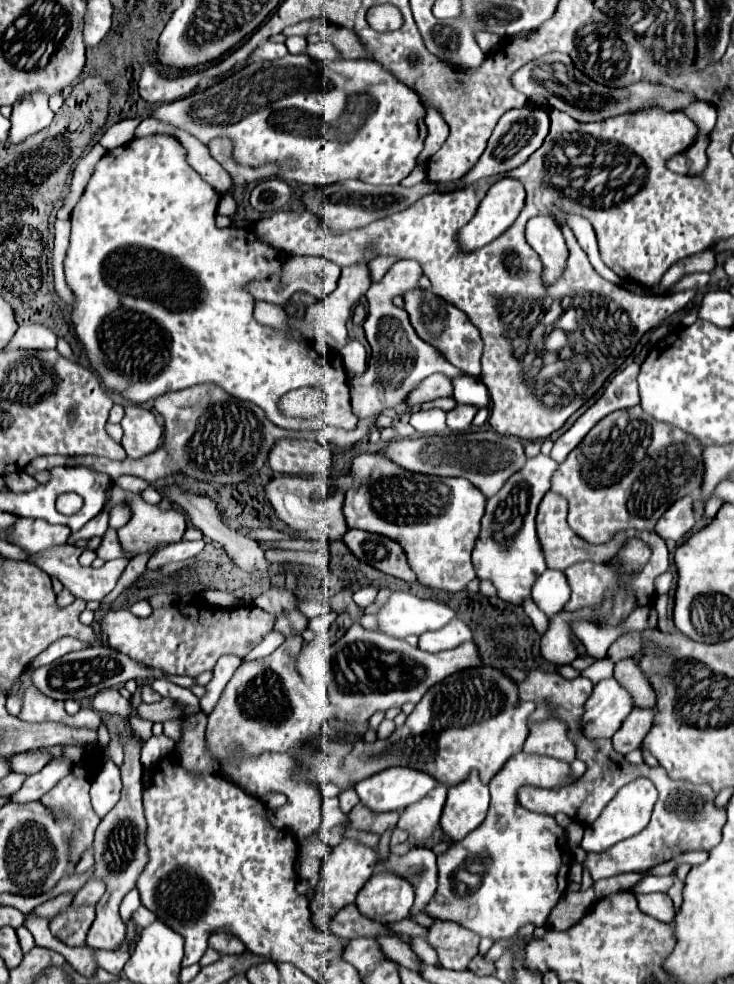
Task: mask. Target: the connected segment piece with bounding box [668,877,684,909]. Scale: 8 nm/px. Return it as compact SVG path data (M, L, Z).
M674 877L674 885L668 889L668 895L670 895L670 899L674 901L674 907L676 907L676 909L682 905L682 887L684 887L684 883Z

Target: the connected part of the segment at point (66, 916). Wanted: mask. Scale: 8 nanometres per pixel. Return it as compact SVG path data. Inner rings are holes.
M96 905L64 907L54 919L50 919L50 931L66 945L84 945L86 933L96 917Z

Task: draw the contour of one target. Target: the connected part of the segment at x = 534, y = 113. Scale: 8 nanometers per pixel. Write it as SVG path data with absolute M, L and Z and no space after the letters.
M526 107L526 109L510 109L510 111L506 111L500 117L492 137L488 139L486 151L480 155L478 163L458 181L458 185L454 189L464 189L464 187L470 187L472 183L476 183L478 179L500 175L500 173L516 169L518 165L522 165L542 145L542 141L548 135L548 129L550 129L550 117L548 117L546 111L532 109L532 107L530 109Z

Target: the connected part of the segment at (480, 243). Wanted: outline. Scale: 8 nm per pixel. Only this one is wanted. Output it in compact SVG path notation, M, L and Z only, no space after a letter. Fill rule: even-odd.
M502 177L500 181L496 181L490 191L486 193L486 197L482 199L474 219L460 231L460 245L464 251L474 251L478 247L484 247L486 243L494 241L496 237L500 237L518 217L518 213L522 211L524 205L524 185L518 179L510 179L510 177Z

